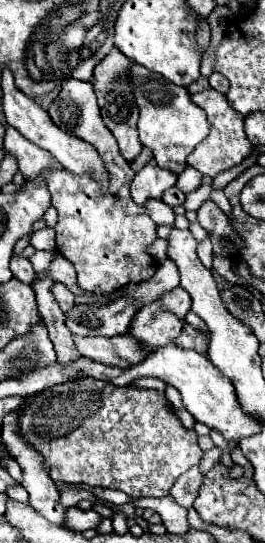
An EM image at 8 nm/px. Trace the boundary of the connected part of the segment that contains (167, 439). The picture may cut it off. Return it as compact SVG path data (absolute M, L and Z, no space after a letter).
M91 377L61 383L31 397L19 413L17 427L19 437L41 453L53 481L119 489L135 499L167 495L175 479L193 465L199 465L203 455L201 447L197 445L197 433L181 425L165 395L153 389L139 389L135 385L117 387L109 381Z

